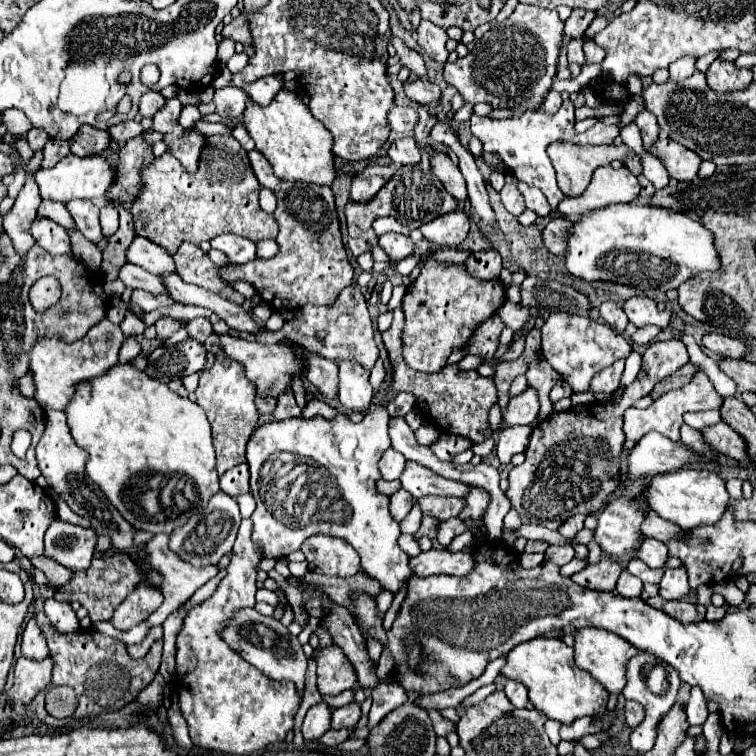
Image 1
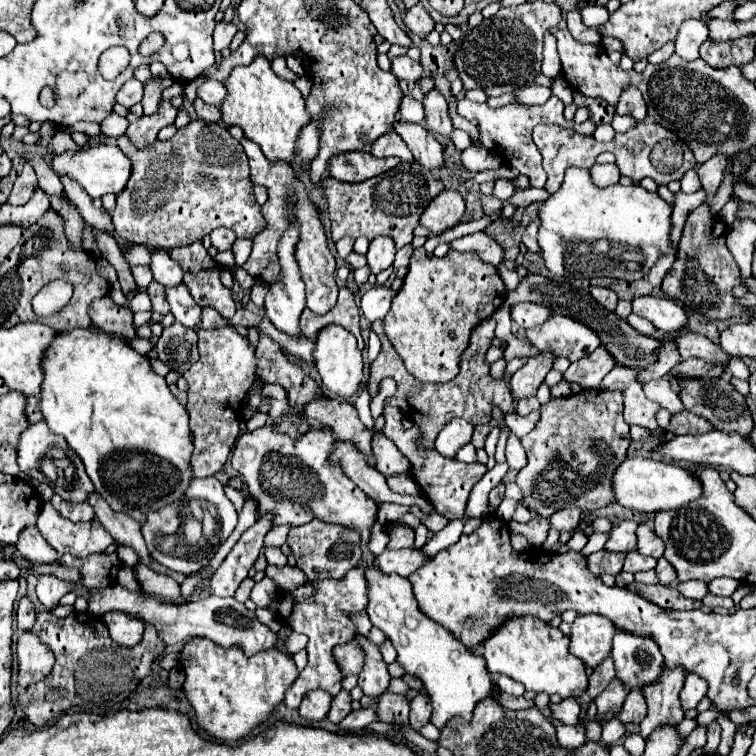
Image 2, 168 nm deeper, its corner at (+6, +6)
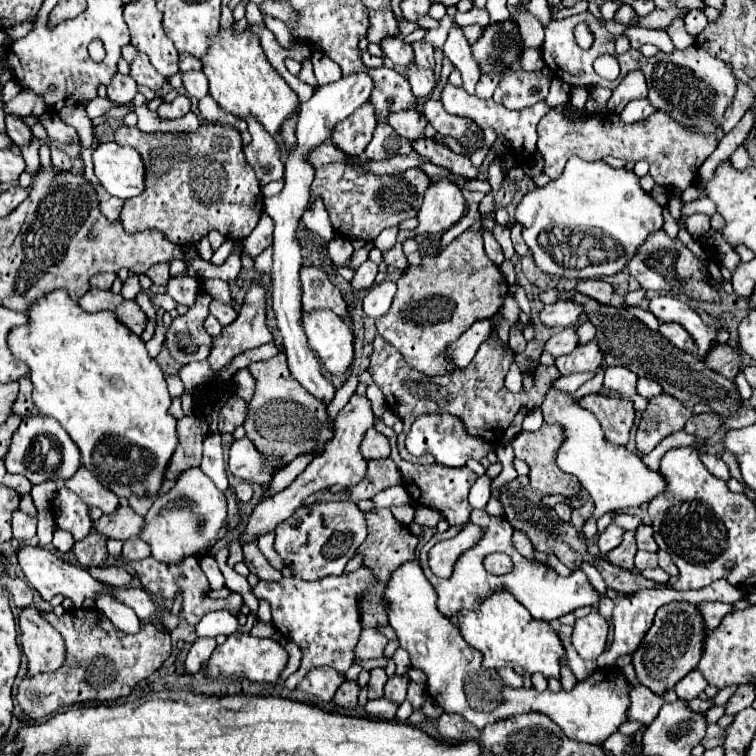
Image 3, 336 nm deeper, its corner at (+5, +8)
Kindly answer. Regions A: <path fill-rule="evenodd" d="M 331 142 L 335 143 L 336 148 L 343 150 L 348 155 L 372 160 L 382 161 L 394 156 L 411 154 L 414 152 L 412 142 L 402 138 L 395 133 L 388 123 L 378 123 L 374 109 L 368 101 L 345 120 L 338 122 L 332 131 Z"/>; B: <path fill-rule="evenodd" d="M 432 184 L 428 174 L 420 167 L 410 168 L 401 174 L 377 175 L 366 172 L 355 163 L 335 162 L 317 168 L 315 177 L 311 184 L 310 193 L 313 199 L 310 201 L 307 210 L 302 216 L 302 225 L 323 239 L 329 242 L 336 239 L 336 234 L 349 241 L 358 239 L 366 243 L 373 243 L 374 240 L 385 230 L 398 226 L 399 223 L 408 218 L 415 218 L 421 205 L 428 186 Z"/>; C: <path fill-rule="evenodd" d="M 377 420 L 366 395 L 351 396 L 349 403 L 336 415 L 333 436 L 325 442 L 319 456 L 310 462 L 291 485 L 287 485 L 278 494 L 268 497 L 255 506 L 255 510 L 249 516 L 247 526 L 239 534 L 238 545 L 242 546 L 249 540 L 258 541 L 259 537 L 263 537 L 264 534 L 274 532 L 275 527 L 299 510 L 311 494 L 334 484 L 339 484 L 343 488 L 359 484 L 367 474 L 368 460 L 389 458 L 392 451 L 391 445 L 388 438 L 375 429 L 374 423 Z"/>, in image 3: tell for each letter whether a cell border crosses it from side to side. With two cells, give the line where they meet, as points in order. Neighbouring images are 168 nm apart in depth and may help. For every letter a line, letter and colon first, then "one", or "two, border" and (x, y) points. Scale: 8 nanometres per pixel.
A: two, border (378, 123), (364, 148), (363, 155)
B: two, border (313, 198), (316, 195), (321, 198), (329, 216), (330, 225), (336, 233)
C: two, border (373, 427), (363, 435), (359, 442), (359, 453), (367, 461)

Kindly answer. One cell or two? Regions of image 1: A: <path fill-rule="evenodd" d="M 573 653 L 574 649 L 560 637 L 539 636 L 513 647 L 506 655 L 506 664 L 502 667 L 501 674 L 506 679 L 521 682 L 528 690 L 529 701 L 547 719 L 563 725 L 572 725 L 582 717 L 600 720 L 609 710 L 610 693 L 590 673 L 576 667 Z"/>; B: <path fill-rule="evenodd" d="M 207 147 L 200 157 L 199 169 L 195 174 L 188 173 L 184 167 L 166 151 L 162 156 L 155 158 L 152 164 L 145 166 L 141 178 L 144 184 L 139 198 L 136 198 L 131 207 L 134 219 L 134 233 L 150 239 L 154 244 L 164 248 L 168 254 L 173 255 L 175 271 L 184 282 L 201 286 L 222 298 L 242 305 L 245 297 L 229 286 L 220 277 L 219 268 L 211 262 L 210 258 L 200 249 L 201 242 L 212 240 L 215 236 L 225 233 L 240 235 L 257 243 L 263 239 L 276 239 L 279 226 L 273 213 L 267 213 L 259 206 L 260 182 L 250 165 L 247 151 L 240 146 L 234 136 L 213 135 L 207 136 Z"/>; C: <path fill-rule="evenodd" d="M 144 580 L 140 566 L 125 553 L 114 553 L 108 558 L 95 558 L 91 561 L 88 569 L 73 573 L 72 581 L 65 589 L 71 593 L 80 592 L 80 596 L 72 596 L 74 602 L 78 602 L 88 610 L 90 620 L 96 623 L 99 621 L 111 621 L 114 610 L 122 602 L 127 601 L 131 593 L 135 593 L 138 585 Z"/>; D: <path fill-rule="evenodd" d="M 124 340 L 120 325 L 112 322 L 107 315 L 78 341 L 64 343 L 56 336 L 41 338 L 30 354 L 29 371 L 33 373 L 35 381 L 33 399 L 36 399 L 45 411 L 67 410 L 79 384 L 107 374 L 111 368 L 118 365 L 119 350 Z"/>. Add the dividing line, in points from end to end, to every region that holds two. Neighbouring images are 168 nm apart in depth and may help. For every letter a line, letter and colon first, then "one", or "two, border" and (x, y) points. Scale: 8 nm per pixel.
A: one
B: two, border (198, 245), (185, 240), (177, 248), (175, 256)
C: one
D: one

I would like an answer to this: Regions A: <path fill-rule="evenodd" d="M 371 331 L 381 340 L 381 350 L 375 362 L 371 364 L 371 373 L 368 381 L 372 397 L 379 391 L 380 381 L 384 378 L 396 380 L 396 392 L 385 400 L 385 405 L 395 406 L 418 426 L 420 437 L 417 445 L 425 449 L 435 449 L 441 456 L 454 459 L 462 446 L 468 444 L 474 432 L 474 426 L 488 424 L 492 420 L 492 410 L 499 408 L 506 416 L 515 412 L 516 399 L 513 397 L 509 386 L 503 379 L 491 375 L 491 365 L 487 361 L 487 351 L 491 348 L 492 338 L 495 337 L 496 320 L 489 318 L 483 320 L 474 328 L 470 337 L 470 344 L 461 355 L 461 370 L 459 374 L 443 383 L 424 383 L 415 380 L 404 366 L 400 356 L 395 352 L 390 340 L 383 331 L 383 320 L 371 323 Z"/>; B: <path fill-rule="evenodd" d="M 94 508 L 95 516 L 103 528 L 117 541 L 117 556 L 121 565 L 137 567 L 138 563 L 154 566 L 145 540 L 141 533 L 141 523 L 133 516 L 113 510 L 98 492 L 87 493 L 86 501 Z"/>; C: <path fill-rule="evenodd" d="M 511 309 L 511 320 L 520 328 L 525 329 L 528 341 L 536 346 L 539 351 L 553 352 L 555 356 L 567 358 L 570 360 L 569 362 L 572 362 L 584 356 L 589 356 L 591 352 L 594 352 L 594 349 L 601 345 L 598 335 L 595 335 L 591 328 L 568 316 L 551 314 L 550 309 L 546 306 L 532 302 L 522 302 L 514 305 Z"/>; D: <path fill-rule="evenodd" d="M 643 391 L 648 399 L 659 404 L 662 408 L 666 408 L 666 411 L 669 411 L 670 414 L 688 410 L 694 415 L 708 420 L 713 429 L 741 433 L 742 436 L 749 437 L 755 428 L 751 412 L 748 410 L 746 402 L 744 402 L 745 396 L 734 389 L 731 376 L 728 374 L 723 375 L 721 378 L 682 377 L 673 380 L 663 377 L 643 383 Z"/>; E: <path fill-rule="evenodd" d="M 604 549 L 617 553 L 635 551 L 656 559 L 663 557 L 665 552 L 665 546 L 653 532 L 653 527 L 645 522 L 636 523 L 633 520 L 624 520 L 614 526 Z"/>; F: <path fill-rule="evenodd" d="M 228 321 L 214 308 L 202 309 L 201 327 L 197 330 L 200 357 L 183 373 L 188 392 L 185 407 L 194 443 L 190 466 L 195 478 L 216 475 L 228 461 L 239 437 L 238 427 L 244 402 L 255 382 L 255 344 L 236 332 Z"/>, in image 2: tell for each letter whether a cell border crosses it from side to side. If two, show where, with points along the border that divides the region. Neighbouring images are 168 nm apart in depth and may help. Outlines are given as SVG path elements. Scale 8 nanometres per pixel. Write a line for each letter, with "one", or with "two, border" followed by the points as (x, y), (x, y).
A: two, border (473, 426), (462, 417), (452, 417), (437, 432), (434, 448)
B: two, border (118, 543), (128, 544), (137, 553), (140, 562)
C: two, border (552, 314), (543, 323), (525, 329)
D: two, border (676, 380), (675, 384), (678, 388), (679, 399), (685, 409)
E: two, border (638, 523), (635, 528), (635, 550)
F: two, border (228, 325), (214, 327), (200, 328)

